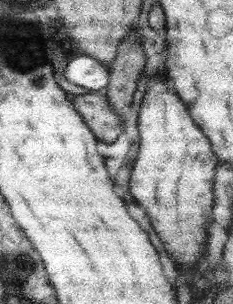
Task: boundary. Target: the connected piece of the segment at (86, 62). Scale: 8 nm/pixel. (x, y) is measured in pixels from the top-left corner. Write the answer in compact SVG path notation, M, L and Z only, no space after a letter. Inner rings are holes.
M70 54L63 75L65 79L78 87L98 91L108 86L109 69L98 60L84 54Z

